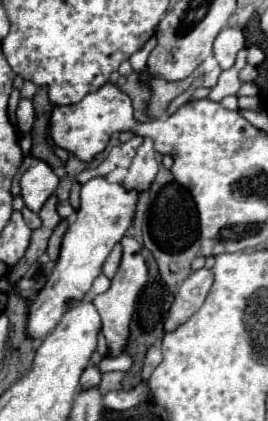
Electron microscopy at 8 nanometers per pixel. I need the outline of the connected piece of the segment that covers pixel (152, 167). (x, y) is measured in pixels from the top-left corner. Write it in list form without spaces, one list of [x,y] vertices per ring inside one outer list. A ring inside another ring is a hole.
[[[147,137],[143,141],[143,145],[139,147],[131,167],[129,167],[129,173],[125,177],[125,183],[123,187],[127,191],[137,191],[137,193],[143,193],[151,187],[151,183],[155,181],[155,175],[159,171],[159,163],[155,159],[155,149],[153,149],[153,143],[151,139]]]

